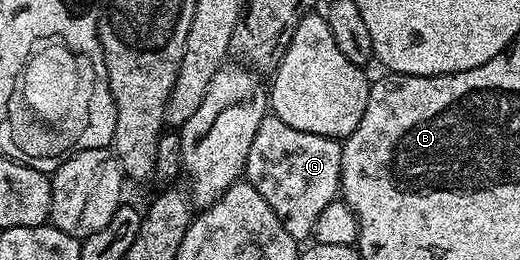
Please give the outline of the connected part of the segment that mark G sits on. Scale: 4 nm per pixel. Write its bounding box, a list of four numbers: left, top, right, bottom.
[244,116,341,240]

